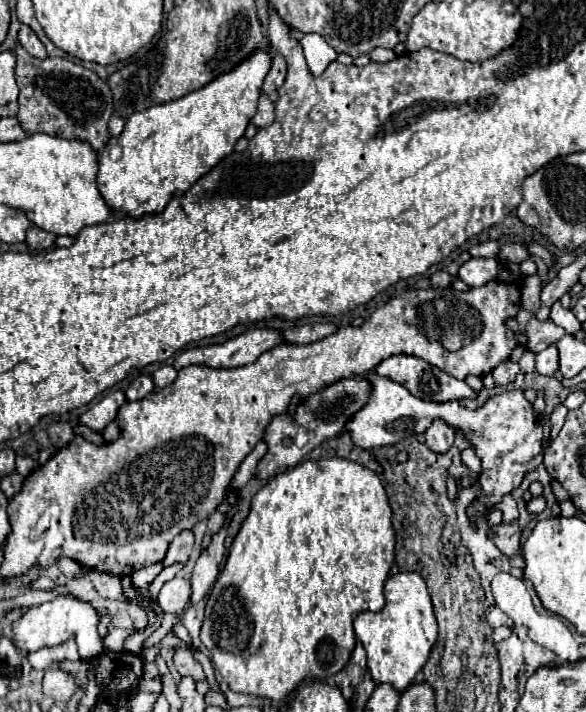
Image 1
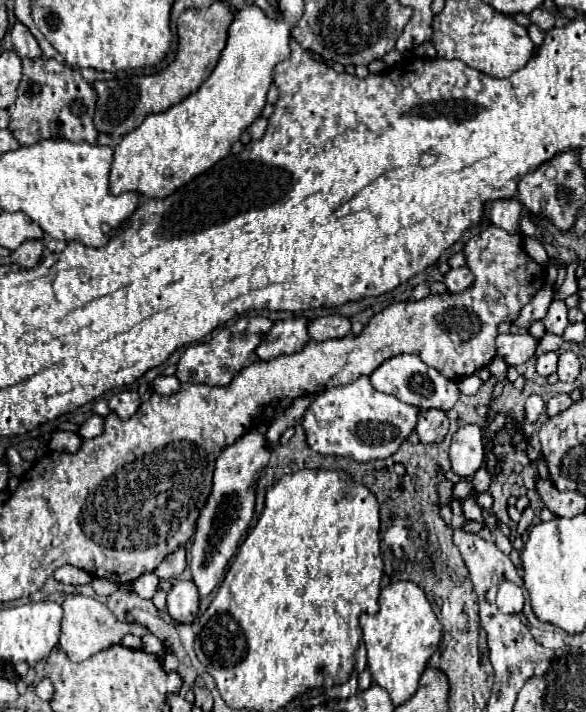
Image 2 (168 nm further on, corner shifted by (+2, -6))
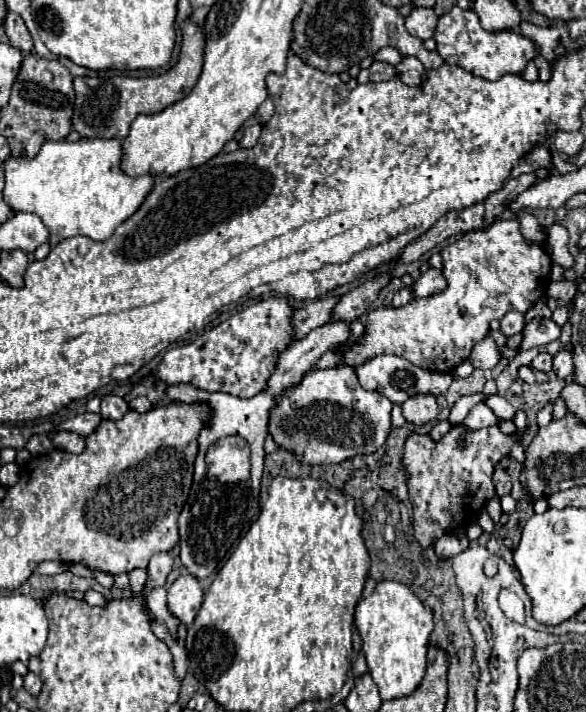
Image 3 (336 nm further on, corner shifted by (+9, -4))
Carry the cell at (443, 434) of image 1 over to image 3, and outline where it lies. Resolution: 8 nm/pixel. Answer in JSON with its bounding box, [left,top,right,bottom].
[402,394,438,424]

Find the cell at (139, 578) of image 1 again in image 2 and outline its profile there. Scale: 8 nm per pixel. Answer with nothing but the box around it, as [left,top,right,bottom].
[133,572,159,598]

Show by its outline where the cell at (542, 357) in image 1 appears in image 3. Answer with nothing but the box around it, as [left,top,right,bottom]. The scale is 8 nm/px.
[532,352,552,372]

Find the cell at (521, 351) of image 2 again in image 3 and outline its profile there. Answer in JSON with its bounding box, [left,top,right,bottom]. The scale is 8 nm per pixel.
[470,336,500,368]

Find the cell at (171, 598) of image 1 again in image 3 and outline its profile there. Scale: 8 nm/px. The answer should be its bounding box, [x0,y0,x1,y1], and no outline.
[168,574,204,622]

